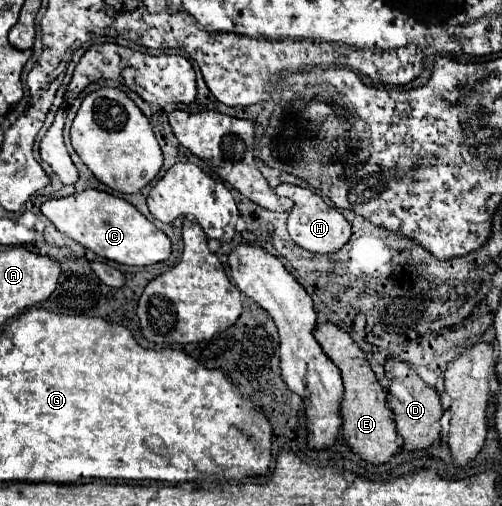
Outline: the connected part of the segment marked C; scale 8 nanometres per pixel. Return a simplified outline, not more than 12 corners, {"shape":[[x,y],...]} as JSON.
{"shape":[[86,189],[40,211],[108,261],[146,267],[170,239],[134,205]]}

